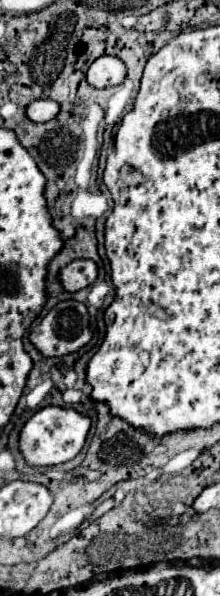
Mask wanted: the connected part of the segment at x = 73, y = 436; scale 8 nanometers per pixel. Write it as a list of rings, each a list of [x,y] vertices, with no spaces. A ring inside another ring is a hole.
[[[53,405],[43,407],[23,425],[19,433],[19,451],[25,457],[25,463],[33,467],[49,467],[49,465],[65,463],[81,451],[89,427],[91,427],[91,419],[73,409],[53,407]]]

